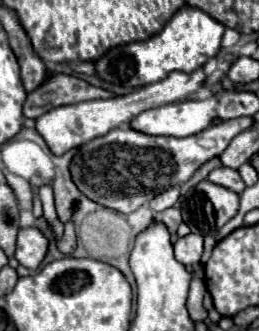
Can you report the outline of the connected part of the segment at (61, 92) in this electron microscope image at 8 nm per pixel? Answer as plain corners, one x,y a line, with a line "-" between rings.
49,74
47,80
39,88
35,88
35,92
27,94
27,100
23,104
23,116
39,118
41,114
57,106
95,100
95,98
113,98
113,96
115,94
111,90
91,86
77,76

